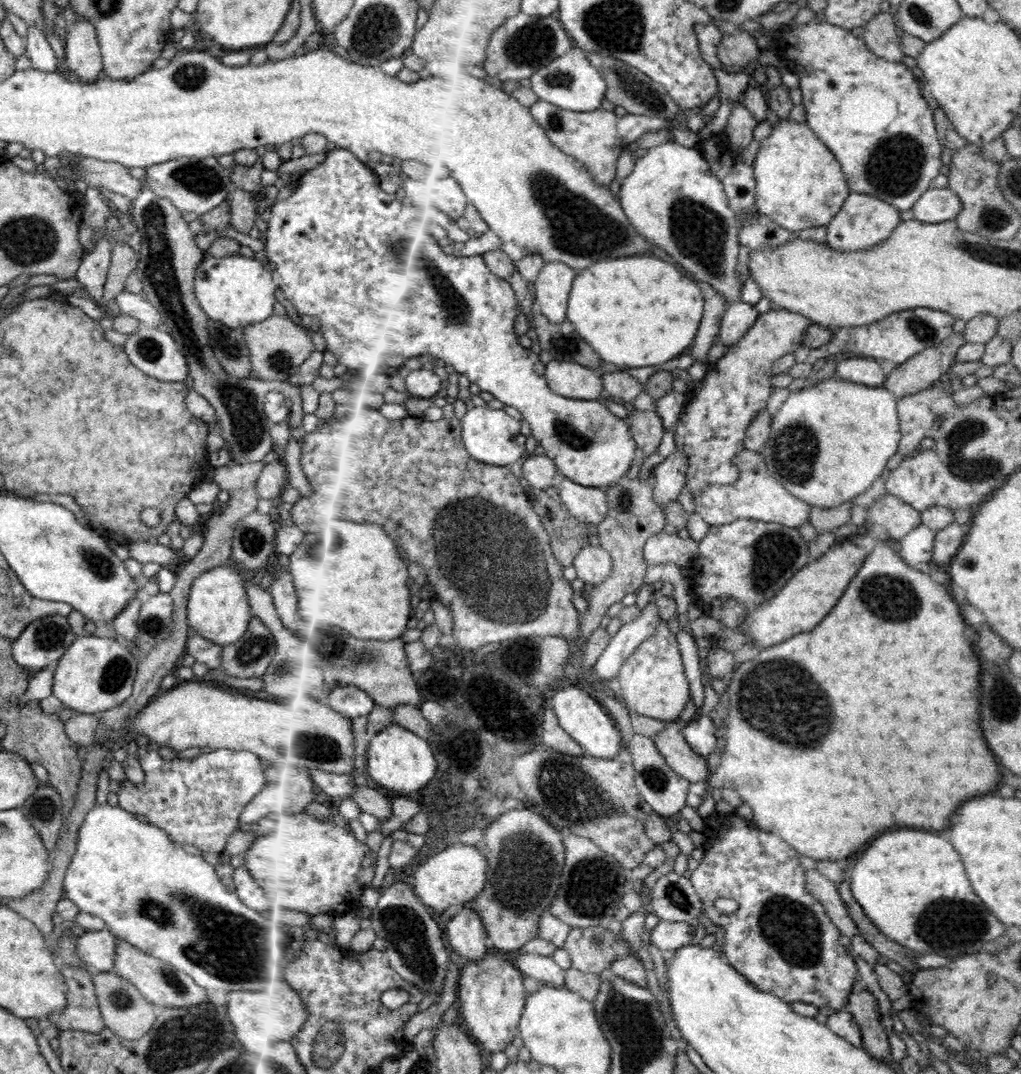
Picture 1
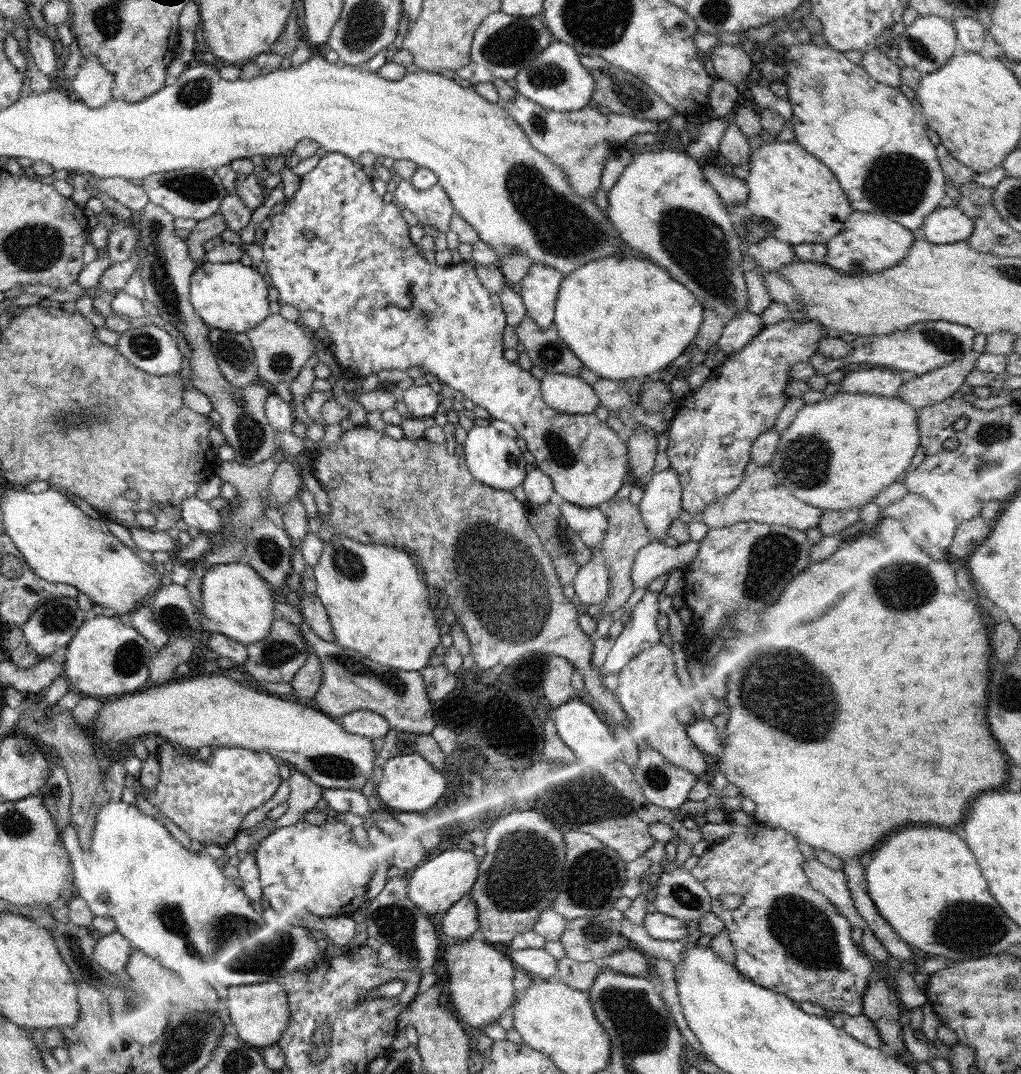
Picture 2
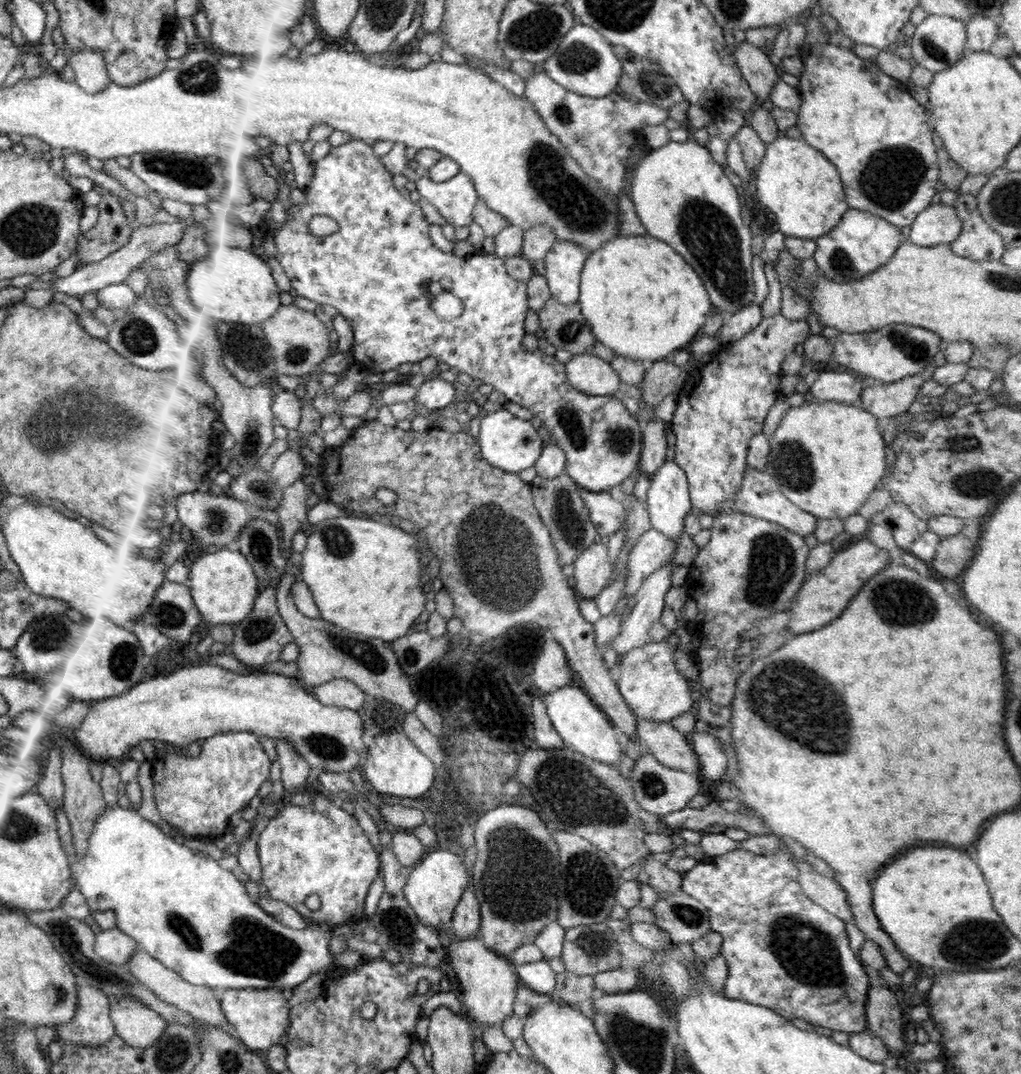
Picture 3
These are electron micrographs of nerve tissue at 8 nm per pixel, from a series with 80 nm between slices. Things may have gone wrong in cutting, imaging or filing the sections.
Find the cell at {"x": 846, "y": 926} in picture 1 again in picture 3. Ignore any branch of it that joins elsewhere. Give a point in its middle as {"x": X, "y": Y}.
{"x": 825, "y": 892}

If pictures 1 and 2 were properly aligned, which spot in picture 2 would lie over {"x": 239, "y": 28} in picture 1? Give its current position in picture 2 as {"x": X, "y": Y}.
{"x": 236, "y": 40}

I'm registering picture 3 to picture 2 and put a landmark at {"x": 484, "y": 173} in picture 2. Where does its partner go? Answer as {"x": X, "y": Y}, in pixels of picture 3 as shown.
{"x": 506, "y": 159}

